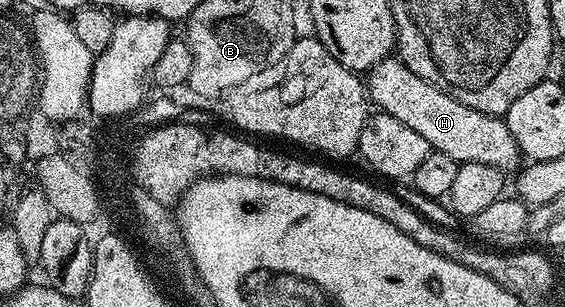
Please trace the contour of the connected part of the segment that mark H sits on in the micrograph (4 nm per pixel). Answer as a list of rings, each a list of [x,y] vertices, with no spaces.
[[[388,58],[372,68],[366,73],[365,87],[370,103],[378,111],[397,118],[397,122],[405,122],[409,130],[417,130],[417,134],[425,138],[428,149],[449,154],[449,158],[458,160],[460,164],[481,162],[504,174],[510,173],[510,168],[520,167],[521,153],[513,134],[509,134],[506,119],[478,112],[457,102],[457,98],[413,74],[402,60]]]

